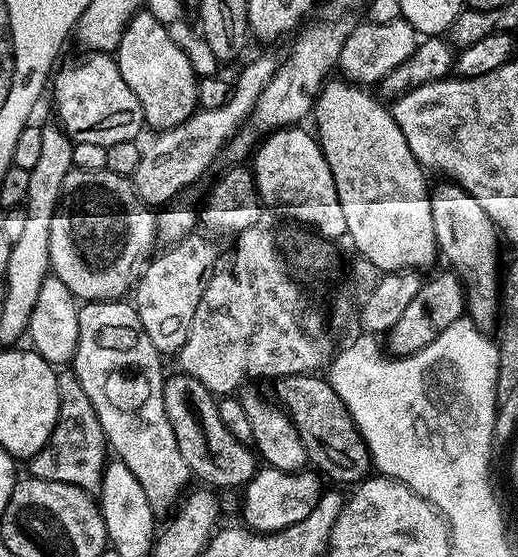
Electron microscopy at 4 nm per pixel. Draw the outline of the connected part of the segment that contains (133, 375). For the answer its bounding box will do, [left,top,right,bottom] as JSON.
[73,301,193,513]

